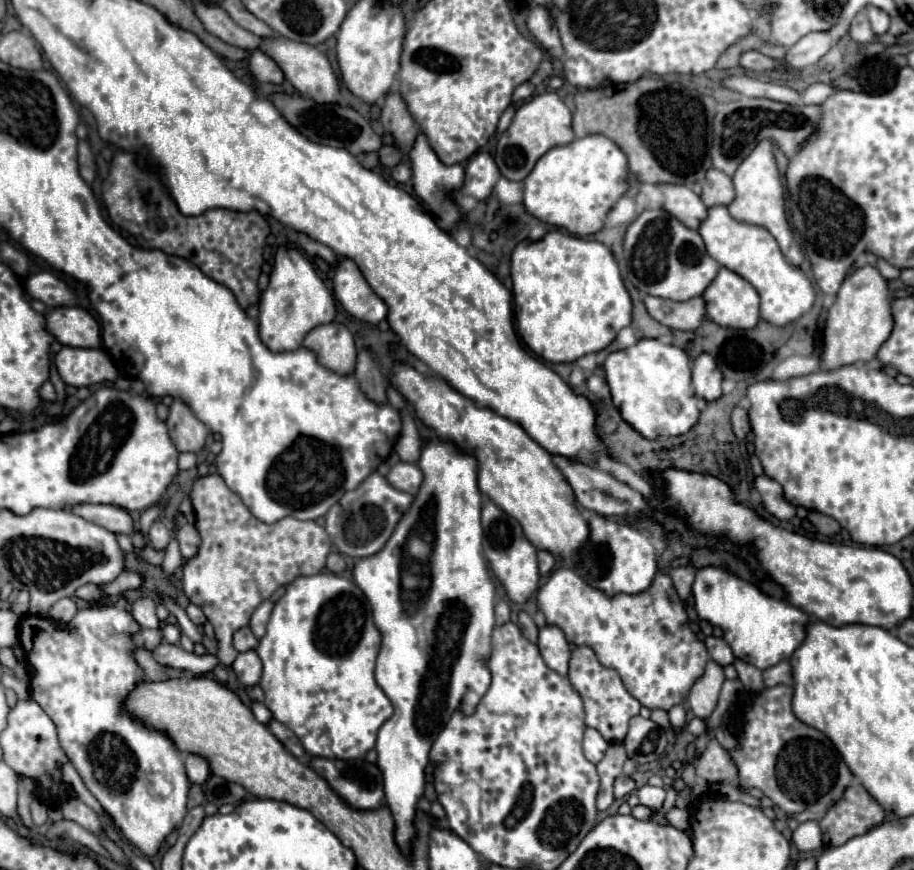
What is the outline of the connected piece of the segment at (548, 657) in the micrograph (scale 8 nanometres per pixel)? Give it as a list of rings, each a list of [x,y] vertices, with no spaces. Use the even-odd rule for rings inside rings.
[[[545,625],[539,629],[539,643],[537,643],[543,661],[547,663],[549,669],[567,675],[569,669],[569,643],[563,635],[563,631],[559,631],[557,625]]]

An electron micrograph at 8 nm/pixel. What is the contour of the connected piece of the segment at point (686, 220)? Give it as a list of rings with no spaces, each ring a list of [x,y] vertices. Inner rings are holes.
[[[659,185],[659,189],[665,195],[663,209],[675,215],[683,225],[699,229],[703,219],[707,219],[707,207],[687,185]]]

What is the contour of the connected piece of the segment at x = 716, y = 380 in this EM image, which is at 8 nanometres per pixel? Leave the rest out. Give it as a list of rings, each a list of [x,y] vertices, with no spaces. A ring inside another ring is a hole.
[[[701,353],[693,363],[695,393],[707,401],[715,401],[717,397],[721,397],[721,383],[723,375],[719,371],[719,365],[715,363],[715,357],[709,353]]]

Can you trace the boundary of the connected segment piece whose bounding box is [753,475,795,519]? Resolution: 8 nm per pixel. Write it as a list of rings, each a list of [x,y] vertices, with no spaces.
[[[761,475],[755,477],[753,485],[761,495],[761,503],[765,511],[771,513],[775,519],[791,519],[795,515],[795,507],[783,499],[783,487],[775,479]]]

